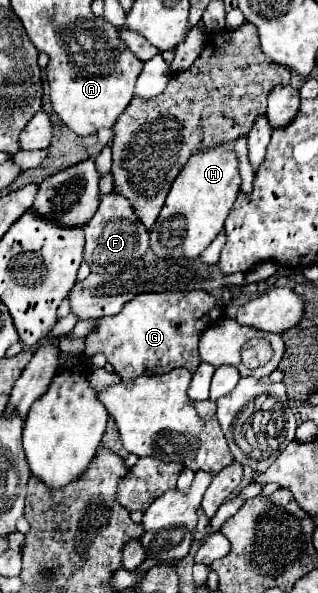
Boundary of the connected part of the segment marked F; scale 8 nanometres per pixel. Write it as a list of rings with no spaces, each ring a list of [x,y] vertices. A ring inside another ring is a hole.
[[[110,192],[100,198],[100,206],[92,216],[92,220],[86,222],[84,232],[86,232],[84,260],[90,264],[92,272],[98,272],[98,274],[114,274],[122,270],[130,260],[140,258],[148,250],[146,226],[138,222],[138,216],[134,214],[132,206],[118,192]]]

